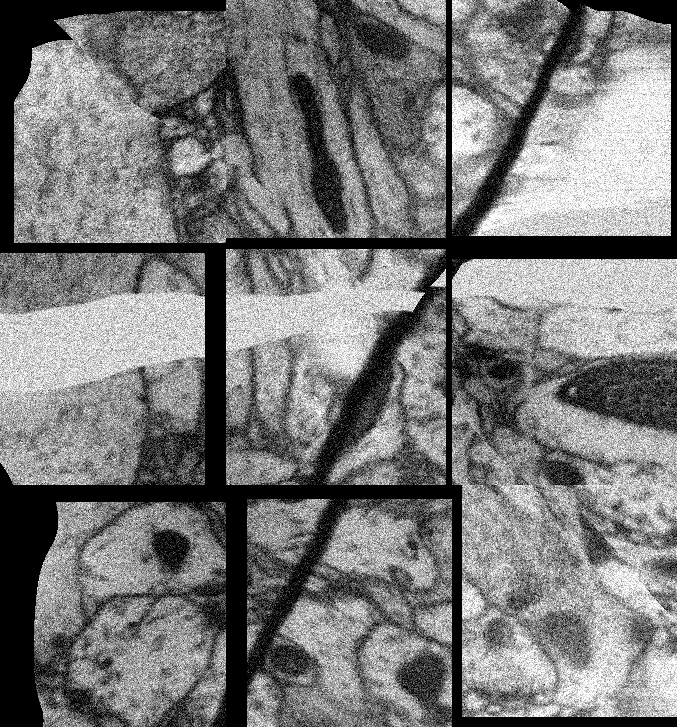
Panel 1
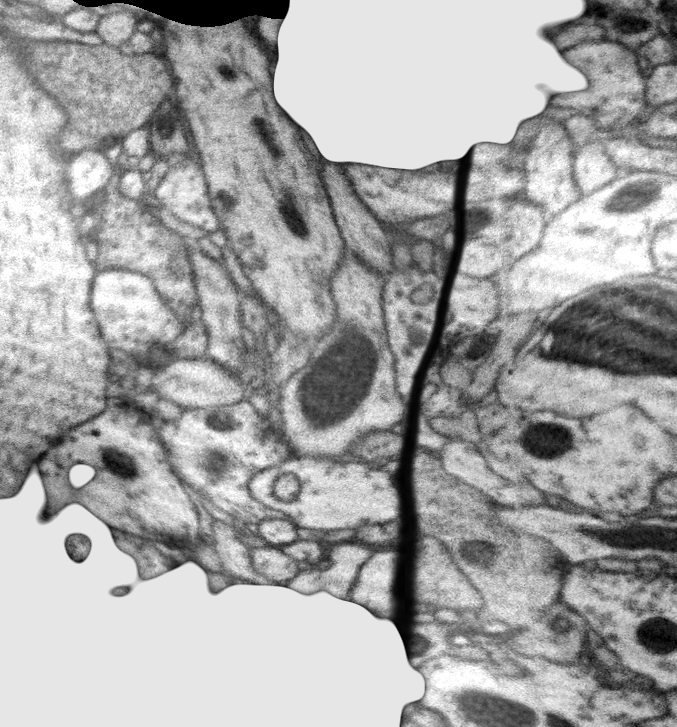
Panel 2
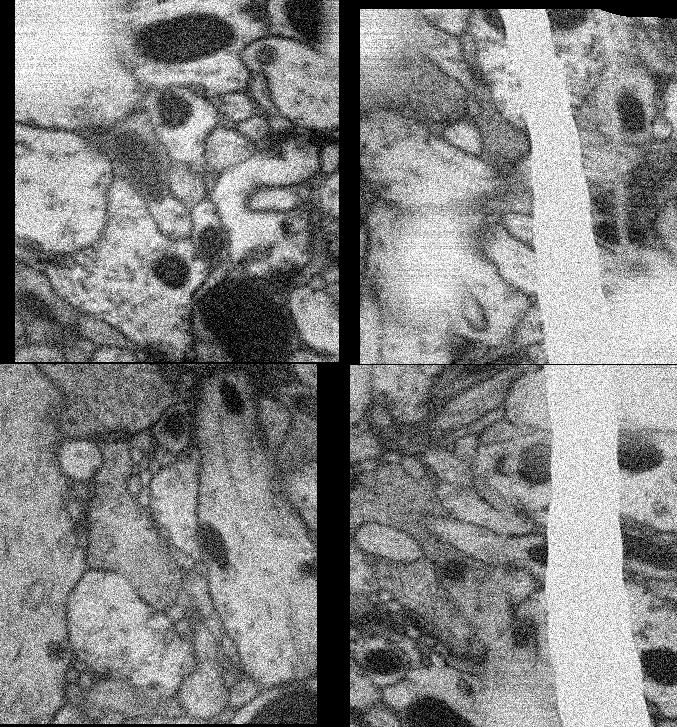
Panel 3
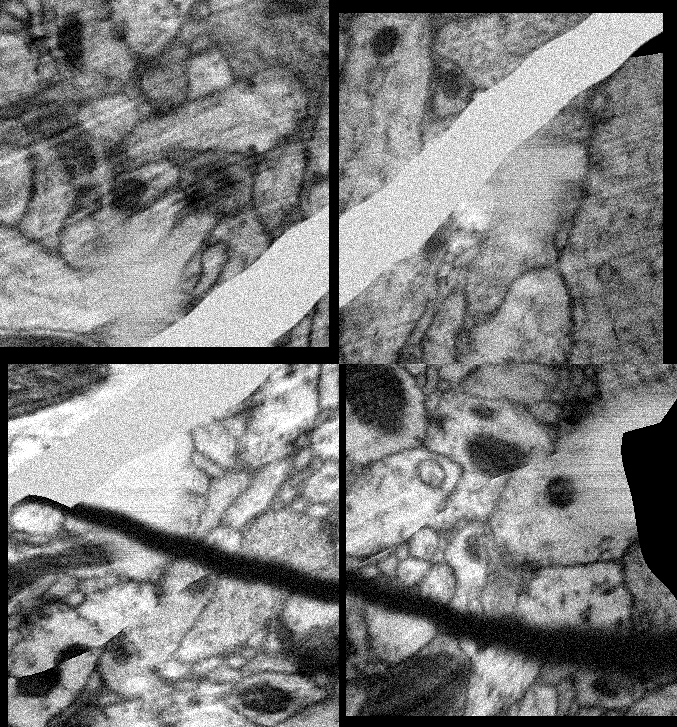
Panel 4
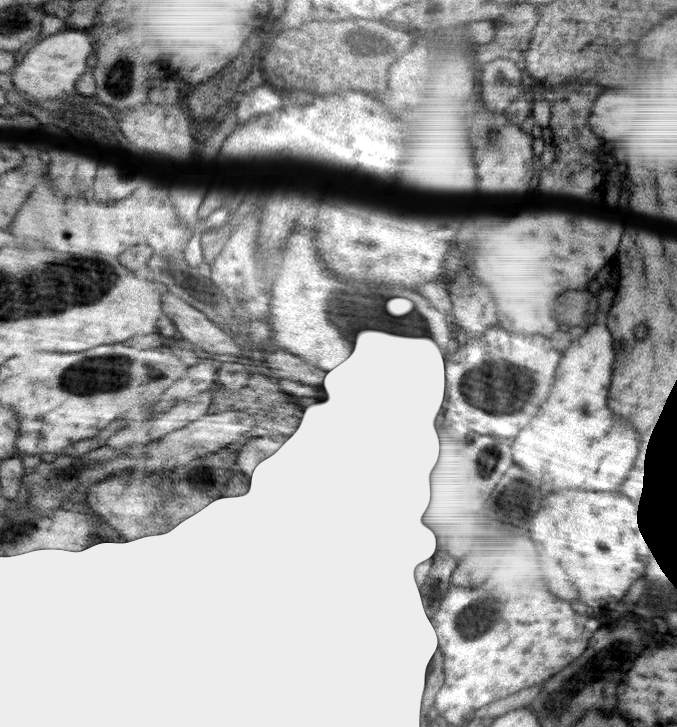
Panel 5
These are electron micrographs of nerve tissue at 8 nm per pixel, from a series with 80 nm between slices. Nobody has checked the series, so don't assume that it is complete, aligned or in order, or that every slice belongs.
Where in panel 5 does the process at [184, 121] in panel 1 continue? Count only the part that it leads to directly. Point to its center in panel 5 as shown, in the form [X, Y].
[611, 117]

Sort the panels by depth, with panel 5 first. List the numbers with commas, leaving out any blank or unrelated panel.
5, 3, 4, 2, 1

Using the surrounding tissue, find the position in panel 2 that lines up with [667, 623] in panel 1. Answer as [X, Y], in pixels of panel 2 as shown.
[593, 557]

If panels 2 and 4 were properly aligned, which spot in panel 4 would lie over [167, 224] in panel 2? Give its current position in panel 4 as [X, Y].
[488, 239]

